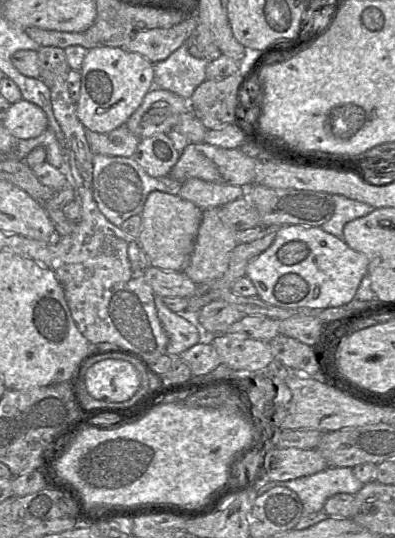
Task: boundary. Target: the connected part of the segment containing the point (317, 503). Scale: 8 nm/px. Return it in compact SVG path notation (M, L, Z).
M329 466L313 475L288 481L272 481L261 485L259 492L265 492L273 487L286 487L294 491L301 500L303 515L322 511L325 502L338 493L356 495L363 483L353 474L351 467Z

